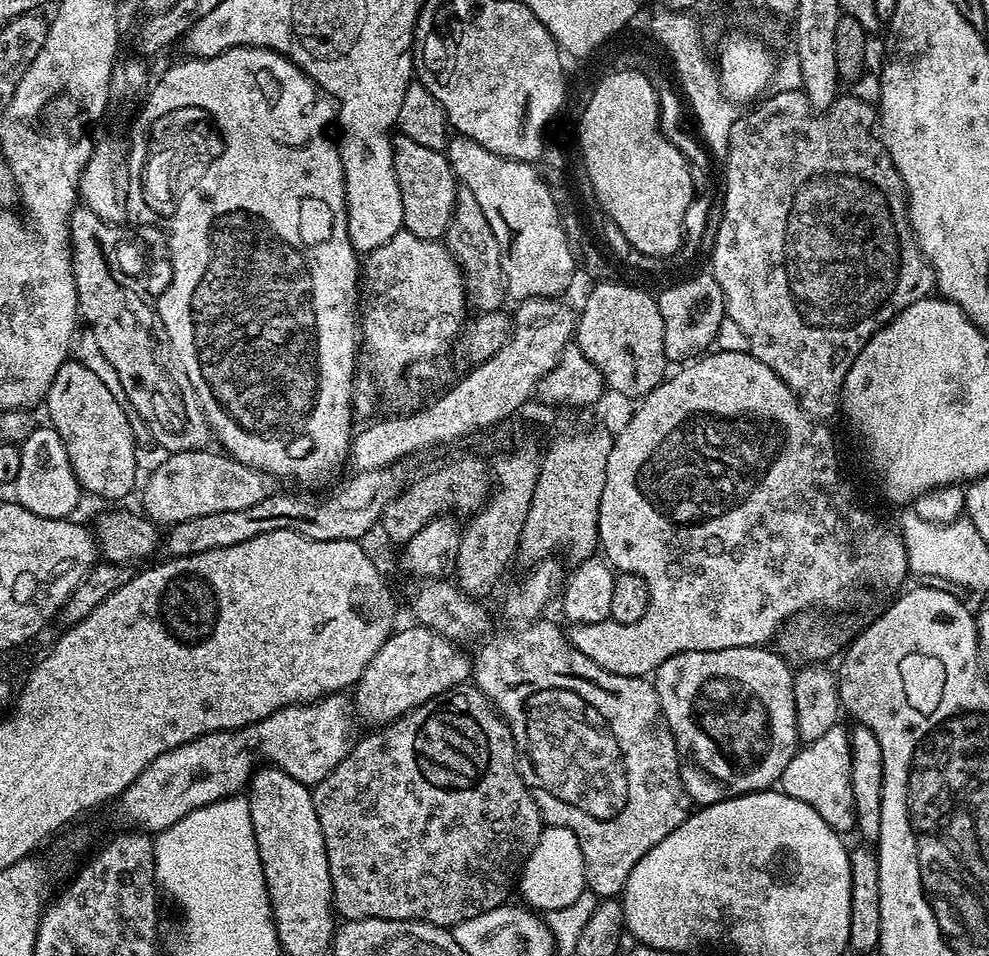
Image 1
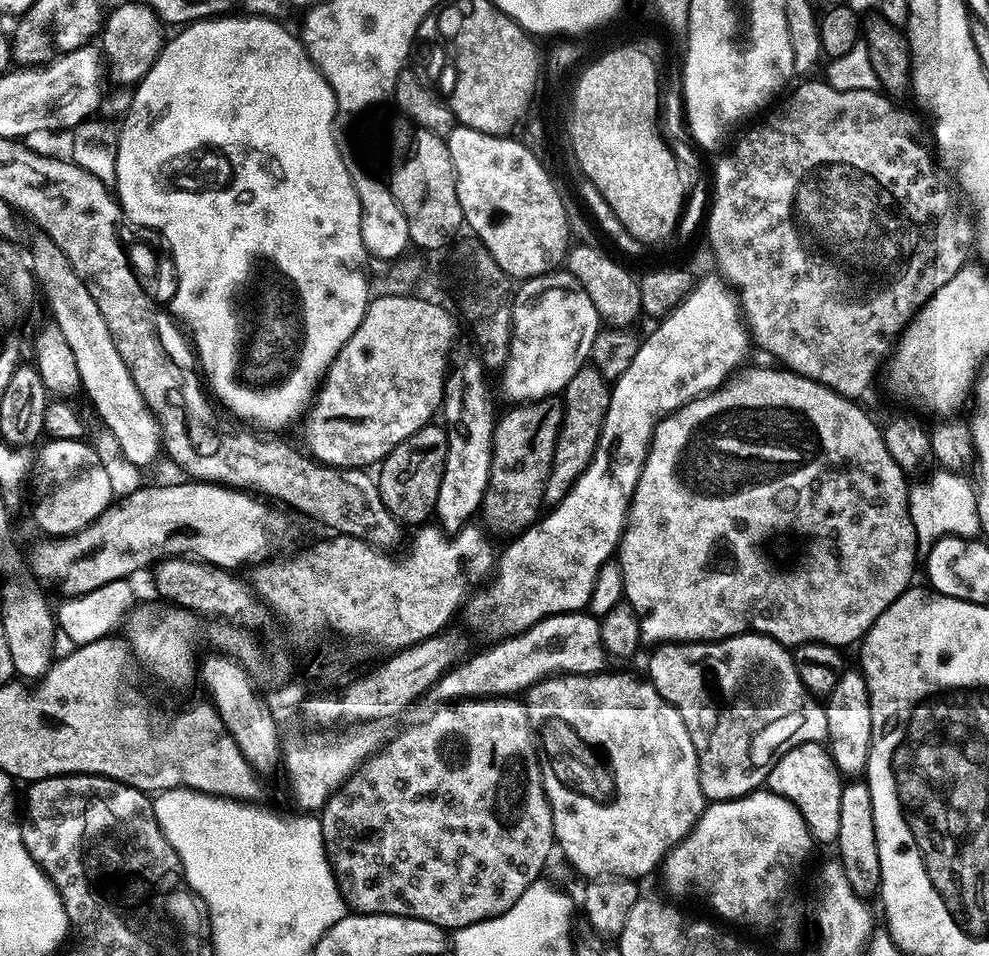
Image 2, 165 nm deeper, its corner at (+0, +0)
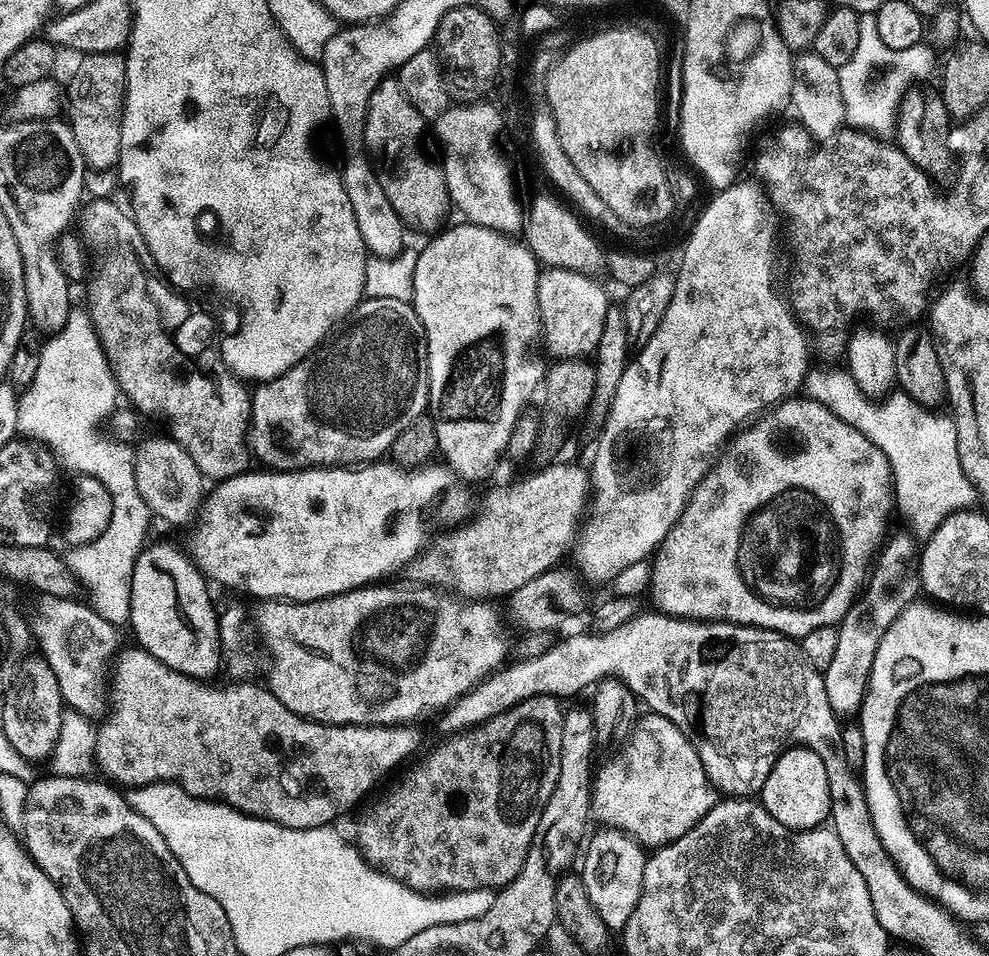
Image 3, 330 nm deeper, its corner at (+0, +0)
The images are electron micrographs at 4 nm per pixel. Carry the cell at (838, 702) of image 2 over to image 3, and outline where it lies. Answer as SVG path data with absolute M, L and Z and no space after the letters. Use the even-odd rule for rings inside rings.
M889 535L881 547L871 569L870 575L848 613L840 619L837 627L838 646L830 666L822 673L826 686L826 702L834 710L837 718L852 718L864 705L864 696L868 693L868 679L874 666L874 654L890 630L894 618L906 610L906 606L917 603L921 595L920 587L920 548L915 536Z

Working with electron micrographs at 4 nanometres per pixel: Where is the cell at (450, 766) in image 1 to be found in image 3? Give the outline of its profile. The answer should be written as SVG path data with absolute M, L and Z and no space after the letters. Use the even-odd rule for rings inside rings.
M535 696L526 698L526 702L518 702L510 710L498 714L494 718L478 724L473 728L465 728L444 738L444 741L429 756L421 755L416 765L401 780L396 780L388 788L385 796L380 796L368 808L368 813L360 820L360 829L354 836L360 855L378 872L385 872L390 878L402 882L423 894L447 894L450 892L469 892L479 888L499 890L508 885L522 870L526 862L526 854L530 850L530 842L534 838L534 830L538 830L538 818L542 818L542 810L554 790L554 782L558 782L560 755L562 754L562 722L565 709L560 708L561 701L554 696Z

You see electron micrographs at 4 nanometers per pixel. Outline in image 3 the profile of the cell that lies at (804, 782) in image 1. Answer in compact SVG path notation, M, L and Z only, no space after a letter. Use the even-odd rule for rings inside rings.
M803 746L788 748L774 762L766 782L760 788L758 799L769 814L793 832L821 827L832 810L830 782L822 758L818 758L814 750Z

